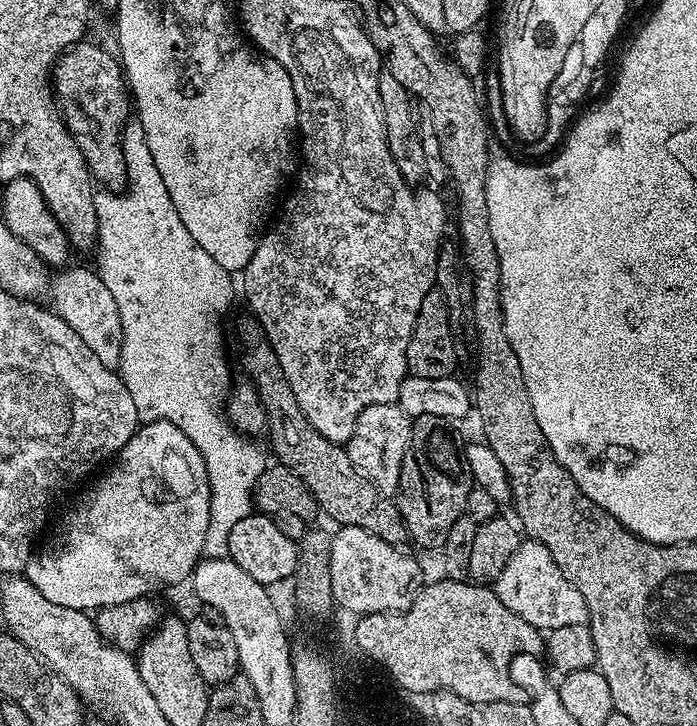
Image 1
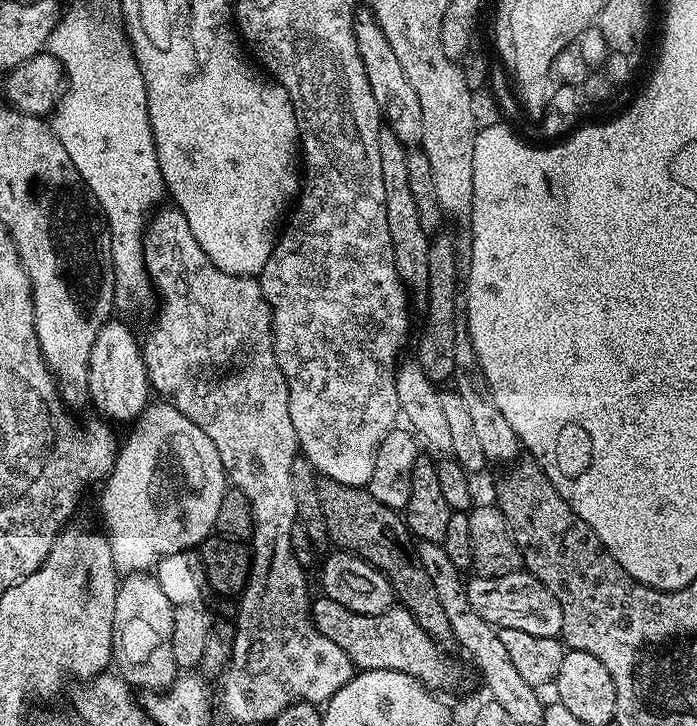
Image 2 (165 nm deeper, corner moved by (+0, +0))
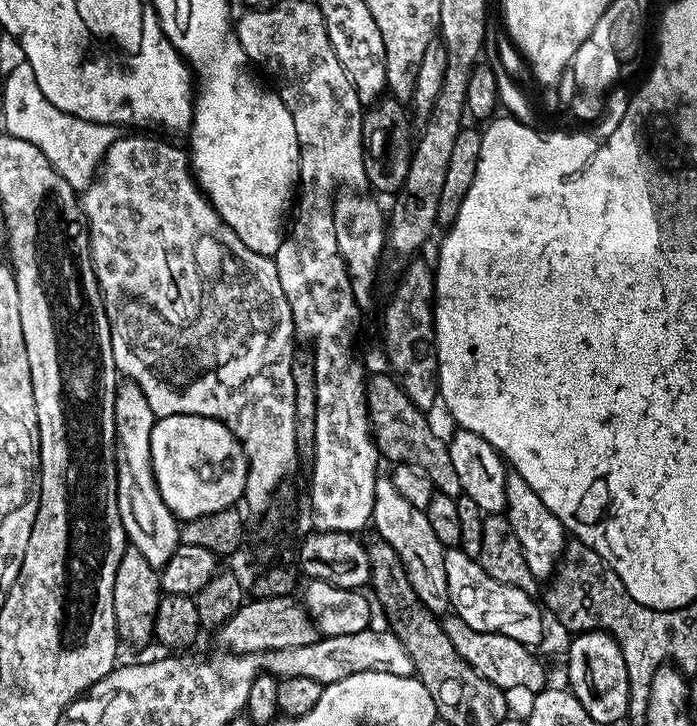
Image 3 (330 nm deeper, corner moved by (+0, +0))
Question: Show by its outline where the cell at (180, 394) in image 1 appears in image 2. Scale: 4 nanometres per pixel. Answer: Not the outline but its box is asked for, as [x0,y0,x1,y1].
[46,8,166,308]

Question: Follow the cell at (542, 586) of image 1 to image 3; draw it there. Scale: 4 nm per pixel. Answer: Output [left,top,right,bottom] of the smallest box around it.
[444,547,545,646]

